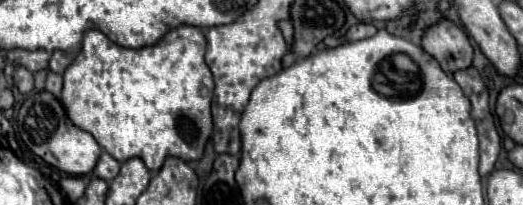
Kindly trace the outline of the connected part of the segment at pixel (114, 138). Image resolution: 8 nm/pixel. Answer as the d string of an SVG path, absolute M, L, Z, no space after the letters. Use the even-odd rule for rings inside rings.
M179 26L167 32L155 46L139 50L121 48L107 40L103 32L89 30L83 38L81 52L63 74L65 84L61 102L67 110L69 120L77 128L89 132L97 144L107 150L117 162L141 158L151 172L157 172L167 156L175 156L185 162L201 160L205 144L213 132L213 76L205 64L205 48L207 40L195 26Z

